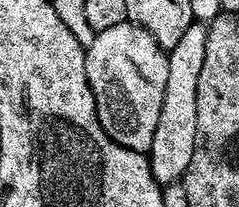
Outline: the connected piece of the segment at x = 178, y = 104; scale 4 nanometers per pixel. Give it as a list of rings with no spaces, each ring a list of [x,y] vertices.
[[[196,22],[192,24],[189,30],[185,30],[185,38],[181,38],[181,42],[177,42],[175,48],[170,49],[169,52],[169,84],[165,86],[165,102],[163,103],[163,109],[161,110],[161,120],[157,122],[157,134],[153,134],[153,144],[149,153],[149,159],[151,161],[151,169],[153,174],[157,178],[157,182],[161,185],[177,184],[182,181],[183,176],[189,170],[189,162],[193,160],[193,154],[195,153],[195,142],[197,140],[197,85],[201,82],[201,69],[205,66],[205,48],[207,46],[207,28],[204,25]]]

